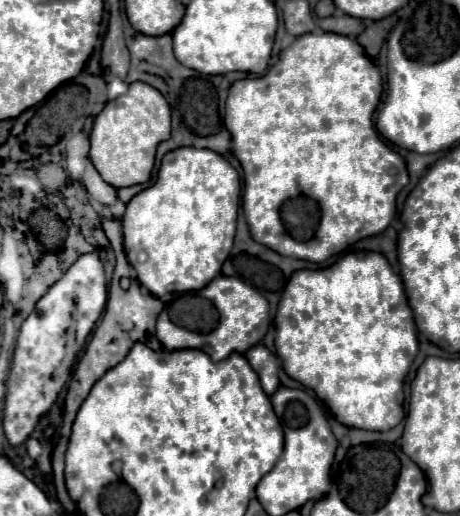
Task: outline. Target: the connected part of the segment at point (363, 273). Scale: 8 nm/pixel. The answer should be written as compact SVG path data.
M367 251L361 255L357 253L347 253L343 255L339 261L335 261L333 265L325 267L325 269L299 269L291 275L289 283L285 285L285 291L281 295L281 301L277 305L277 315L275 315L275 327L277 329L275 337L275 347L277 347L277 355L283 359L283 369L289 377L293 377L295 381L299 381L305 387L311 387L319 399L323 399L331 413L337 417L339 423L349 425L349 427L357 427L357 429L369 429L369 431L389 431L395 425L401 423L403 419L403 409L399 407L403 401L403 379L417 355L417 331L415 323L413 323L413 313L411 307L407 303L407 295L403 289L403 283L398 274L394 273L391 265L379 253Z

